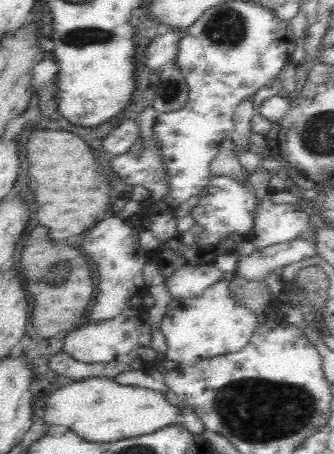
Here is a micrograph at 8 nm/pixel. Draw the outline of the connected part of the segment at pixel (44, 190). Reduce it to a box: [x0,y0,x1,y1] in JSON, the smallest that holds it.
[23,130,109,242]

